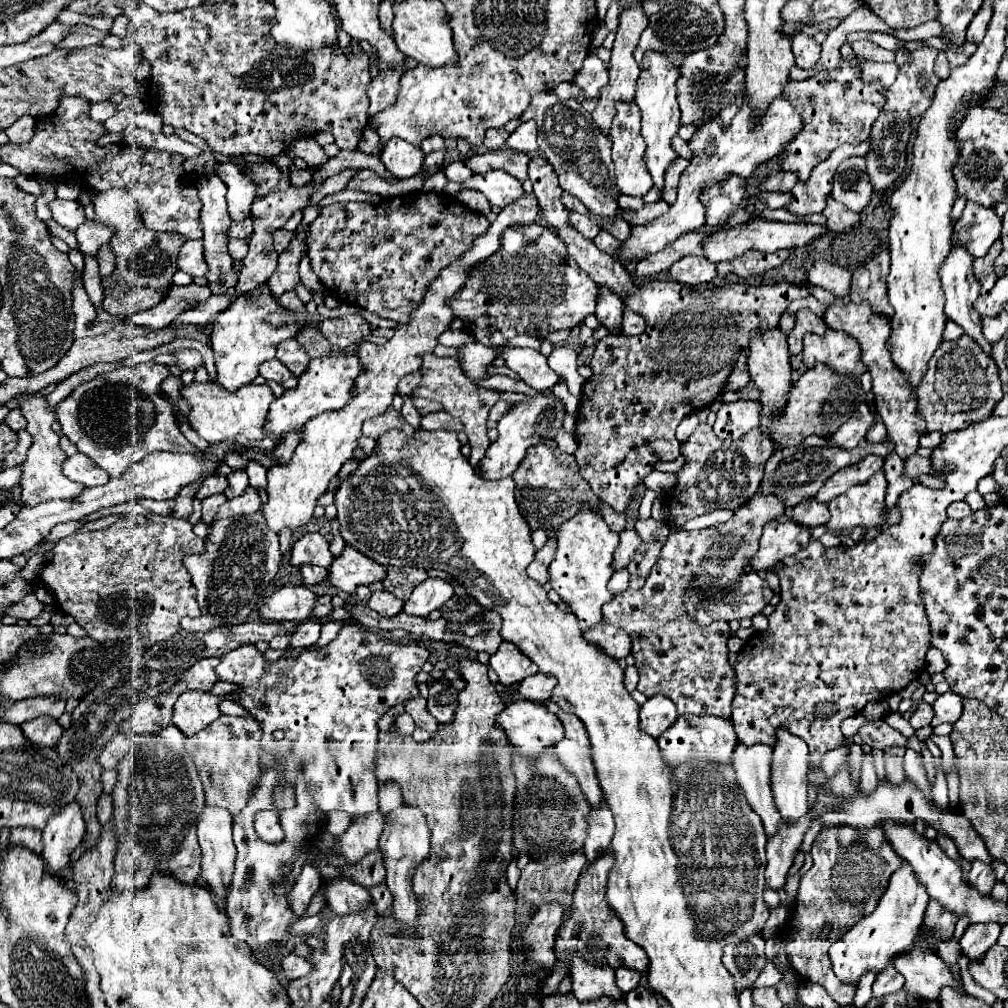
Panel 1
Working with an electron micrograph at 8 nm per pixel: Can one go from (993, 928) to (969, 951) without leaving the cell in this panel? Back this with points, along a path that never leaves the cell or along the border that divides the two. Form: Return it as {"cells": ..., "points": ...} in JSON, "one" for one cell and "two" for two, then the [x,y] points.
{"cells":"one","points":[[984,943]]}

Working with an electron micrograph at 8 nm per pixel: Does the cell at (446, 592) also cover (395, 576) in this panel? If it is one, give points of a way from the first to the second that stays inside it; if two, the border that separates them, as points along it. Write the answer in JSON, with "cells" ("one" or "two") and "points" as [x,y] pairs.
{"cells":"two","points":[[405,602],[412,594],[412,591],[429,578]]}

